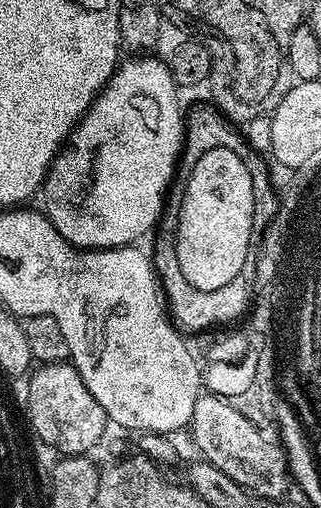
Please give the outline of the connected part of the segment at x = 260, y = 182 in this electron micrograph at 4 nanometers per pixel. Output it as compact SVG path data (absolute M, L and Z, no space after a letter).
M210 103L192 105L186 112L185 128L183 130L183 152L179 154L178 168L189 171L213 147L225 147L231 145L228 150L235 149L233 155L241 159L241 163L247 161L246 165L255 165L255 173L252 175L253 187L257 190L257 209L264 222L270 222L278 213L279 197L274 189L274 183L270 181L270 172L267 169L267 161L262 152L255 152L247 144L247 138L231 121L226 114Z

